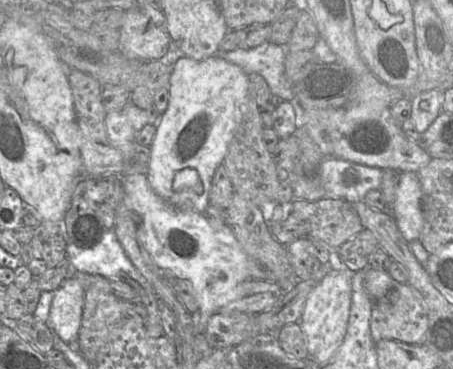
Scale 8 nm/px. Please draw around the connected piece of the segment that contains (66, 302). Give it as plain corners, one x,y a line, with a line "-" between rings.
67,277
54,291
48,324
62,341
75,345
84,305
85,289
75,277

